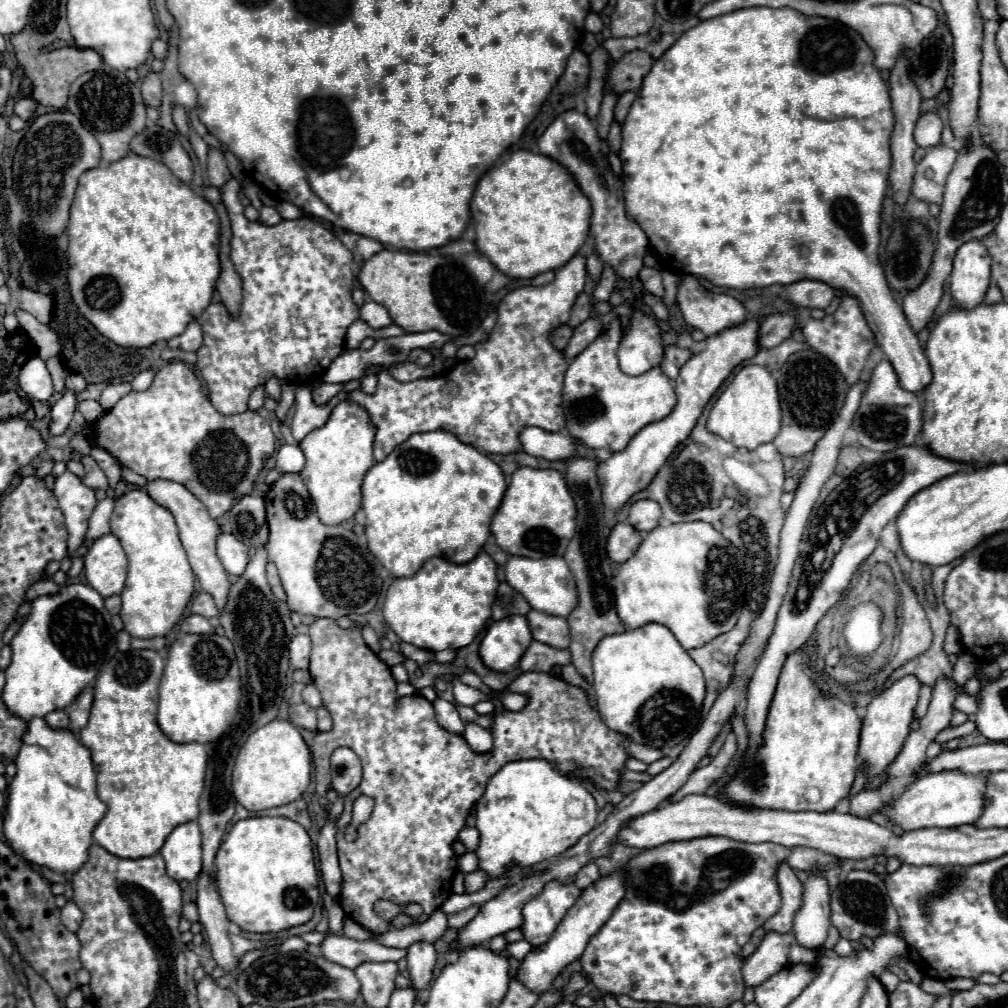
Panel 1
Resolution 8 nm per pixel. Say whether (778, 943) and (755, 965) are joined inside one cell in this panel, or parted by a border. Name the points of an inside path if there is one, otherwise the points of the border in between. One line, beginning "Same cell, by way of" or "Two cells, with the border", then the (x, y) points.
Same cell, by way of (766, 951)

